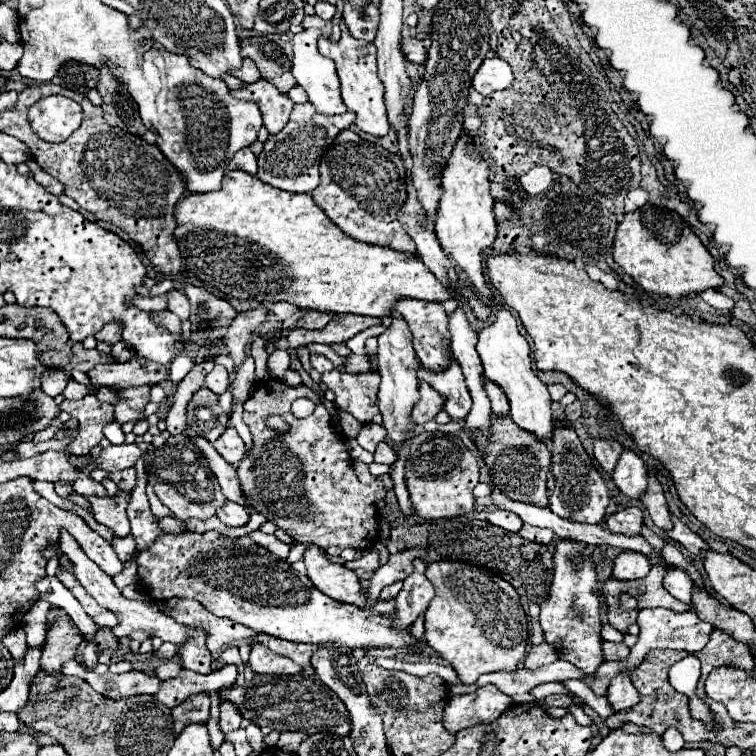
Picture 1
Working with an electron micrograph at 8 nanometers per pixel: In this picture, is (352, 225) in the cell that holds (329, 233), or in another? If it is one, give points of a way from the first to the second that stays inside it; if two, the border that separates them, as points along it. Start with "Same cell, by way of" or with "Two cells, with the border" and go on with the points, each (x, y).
Two cells, with the border (311, 194), (314, 202), (324, 210), (326, 216), (348, 236), (360, 242), (377, 244), (378, 246), (417, 255)

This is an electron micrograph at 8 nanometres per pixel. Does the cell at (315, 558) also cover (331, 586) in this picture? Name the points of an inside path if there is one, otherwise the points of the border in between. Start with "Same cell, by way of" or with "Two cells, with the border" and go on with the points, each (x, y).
Same cell, by way of (321, 579)

